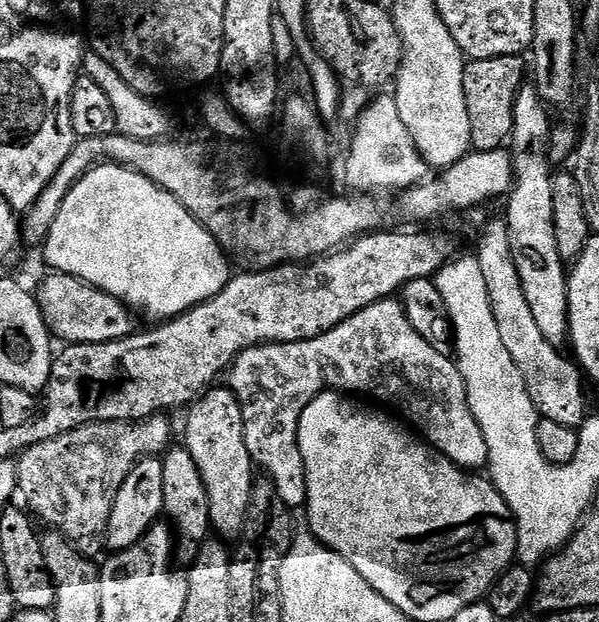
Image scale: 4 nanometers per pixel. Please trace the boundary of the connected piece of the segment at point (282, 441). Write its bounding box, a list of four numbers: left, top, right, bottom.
[227,299,489,511]

